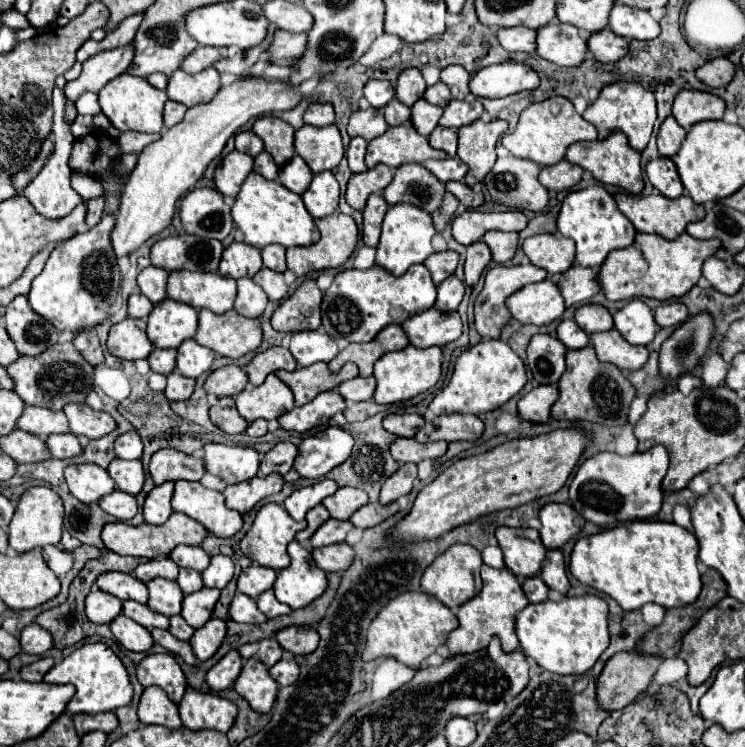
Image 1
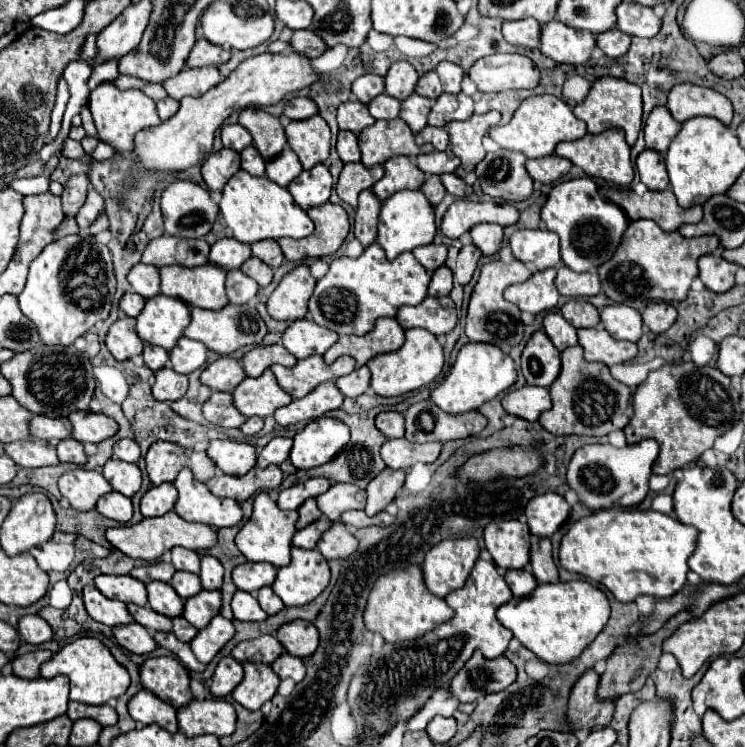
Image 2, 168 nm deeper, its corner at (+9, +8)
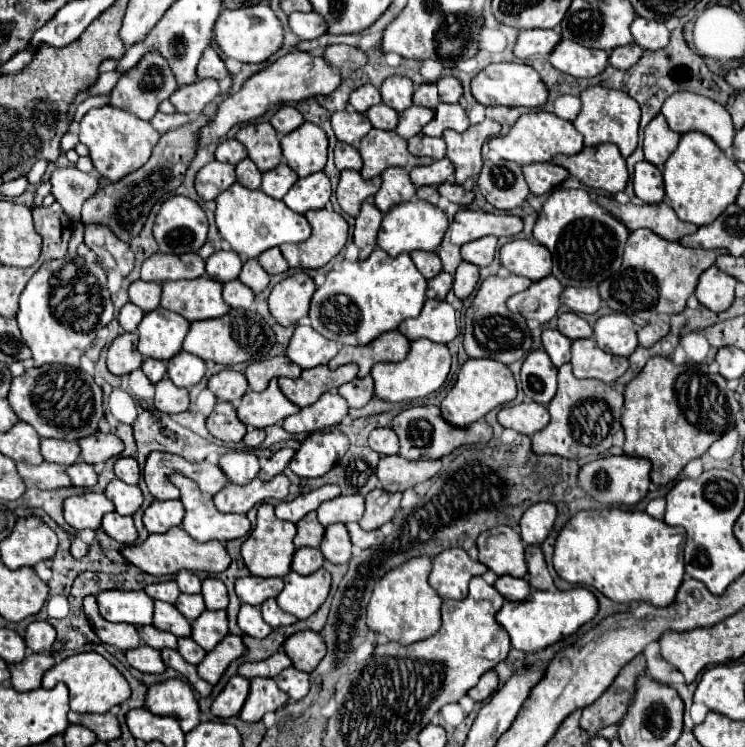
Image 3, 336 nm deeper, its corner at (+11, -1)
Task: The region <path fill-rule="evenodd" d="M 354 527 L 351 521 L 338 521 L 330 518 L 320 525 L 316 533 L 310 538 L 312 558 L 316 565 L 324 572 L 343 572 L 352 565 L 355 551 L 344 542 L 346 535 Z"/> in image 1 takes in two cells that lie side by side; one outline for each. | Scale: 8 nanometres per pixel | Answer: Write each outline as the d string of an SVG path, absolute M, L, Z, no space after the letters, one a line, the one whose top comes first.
M330 518L328 521L320 525L316 533L310 538L312 549L319 549L325 545L333 545L335 543L343 543L349 531L354 527L351 521L338 521Z
M335 543L325 545L312 551L312 558L316 565L324 572L343 572L352 565L355 558L355 551L348 543Z

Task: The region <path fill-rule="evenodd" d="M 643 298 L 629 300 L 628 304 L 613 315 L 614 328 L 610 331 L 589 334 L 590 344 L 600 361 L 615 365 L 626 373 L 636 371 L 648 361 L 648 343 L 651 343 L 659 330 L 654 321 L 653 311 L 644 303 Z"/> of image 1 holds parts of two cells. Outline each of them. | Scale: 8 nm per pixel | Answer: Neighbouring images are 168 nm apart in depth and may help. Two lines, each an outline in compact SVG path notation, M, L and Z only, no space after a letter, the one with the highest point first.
M643 298L629 300L628 304L613 315L614 328L629 344L647 346L659 330L653 311Z
M616 328L591 333L589 339L600 361L615 365L626 373L641 369L648 361L647 347L629 344Z

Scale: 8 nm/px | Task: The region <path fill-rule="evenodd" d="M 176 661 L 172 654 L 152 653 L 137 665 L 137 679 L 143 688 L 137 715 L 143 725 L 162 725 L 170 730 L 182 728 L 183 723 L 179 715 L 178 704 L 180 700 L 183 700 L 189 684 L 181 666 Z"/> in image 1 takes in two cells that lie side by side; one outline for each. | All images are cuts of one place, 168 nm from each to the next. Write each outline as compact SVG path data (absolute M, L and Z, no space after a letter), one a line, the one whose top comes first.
M152 653L137 665L137 679L142 688L155 686L166 692L172 702L179 704L186 689L189 689L186 675L176 662L175 656L168 653Z
M143 688L139 703L137 715L143 725L162 725L170 730L182 728L178 704L172 702L162 689Z

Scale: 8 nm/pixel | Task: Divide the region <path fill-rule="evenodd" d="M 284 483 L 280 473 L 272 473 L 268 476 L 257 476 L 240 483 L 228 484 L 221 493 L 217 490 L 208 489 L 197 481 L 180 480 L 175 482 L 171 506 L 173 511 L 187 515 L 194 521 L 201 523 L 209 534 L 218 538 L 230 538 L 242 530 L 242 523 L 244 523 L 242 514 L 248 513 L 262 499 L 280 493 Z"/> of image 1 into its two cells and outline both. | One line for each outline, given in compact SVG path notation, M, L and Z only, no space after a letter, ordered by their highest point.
M280 473L257 476L240 483L228 484L223 491L226 506L241 514L248 513L262 499L282 491L284 479Z
M180 480L175 482L175 491L172 496L171 506L173 511L187 515L194 521L201 523L209 534L218 538L230 538L242 530L244 521L242 514L226 506L223 493L208 489L197 481Z

